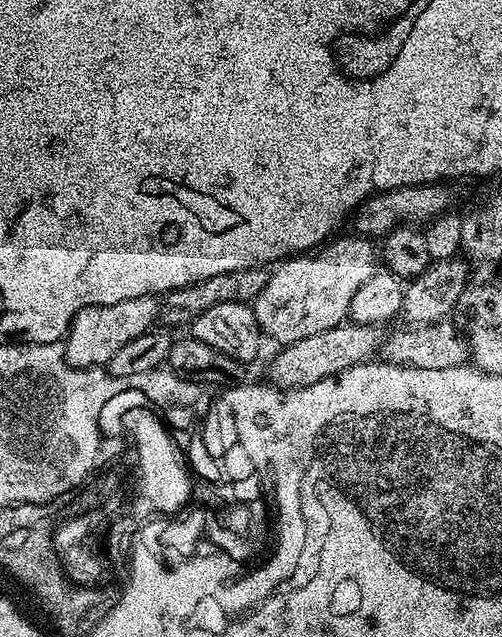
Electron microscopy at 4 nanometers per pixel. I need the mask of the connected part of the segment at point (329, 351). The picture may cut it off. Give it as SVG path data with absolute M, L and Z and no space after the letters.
M344 322L329 330L321 330L321 334L301 338L301 342L282 345L267 368L266 379L276 388L304 388L330 376L340 376L345 369L366 364L378 353L385 339L384 333L379 332L382 331L374 324Z

